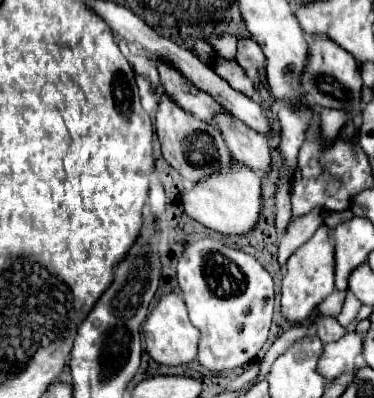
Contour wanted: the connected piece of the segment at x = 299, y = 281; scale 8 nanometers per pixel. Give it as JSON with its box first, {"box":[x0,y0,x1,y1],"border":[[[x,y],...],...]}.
{"box":[280,226,334,324],"border":[[[320,226],[316,234],[306,244],[302,244],[286,262],[280,312],[290,324],[302,324],[310,312],[334,292],[334,248],[326,230],[328,226]]]}

